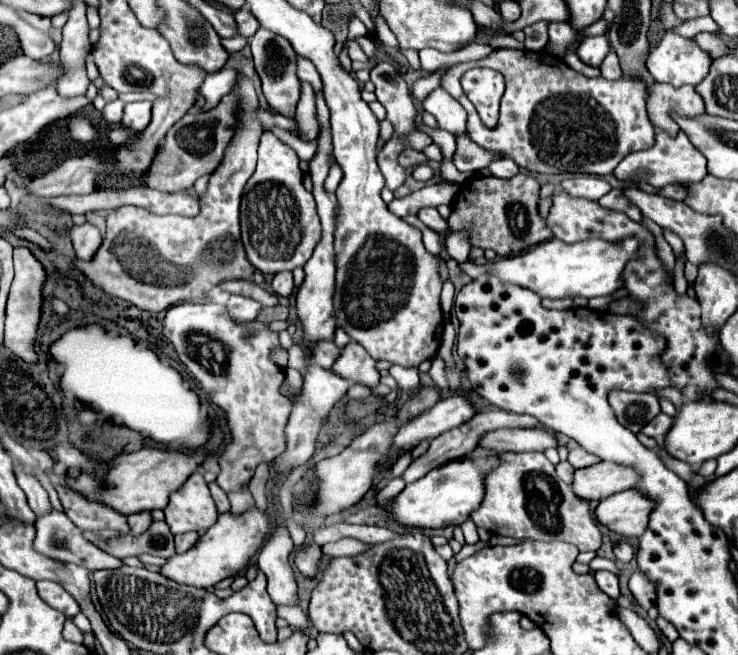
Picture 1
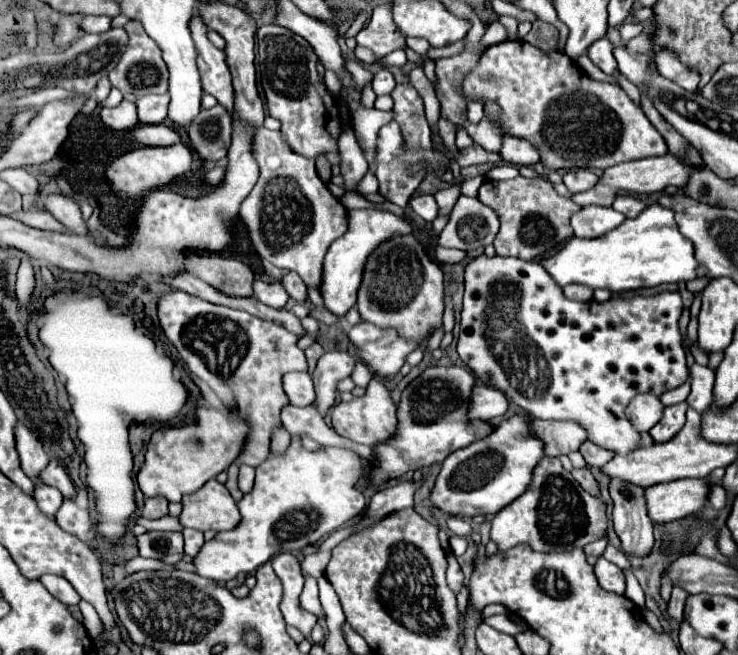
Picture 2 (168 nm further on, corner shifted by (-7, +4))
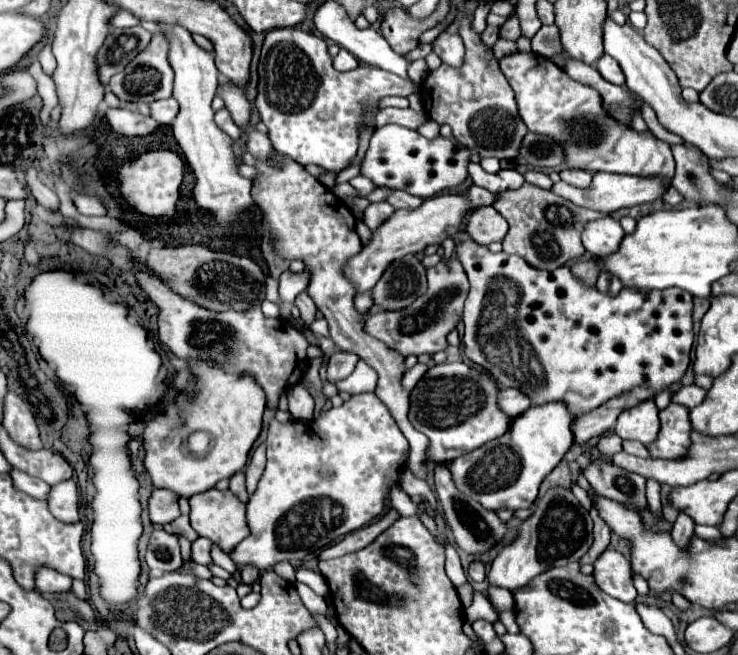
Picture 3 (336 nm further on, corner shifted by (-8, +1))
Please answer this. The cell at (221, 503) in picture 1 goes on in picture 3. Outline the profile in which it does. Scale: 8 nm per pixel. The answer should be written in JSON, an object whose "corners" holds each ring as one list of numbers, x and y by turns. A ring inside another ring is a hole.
{"corners":[[236,472,236,474,230,478,230,490,232,490,242,502,248,502,248,492,246,492,246,486,244,486,244,472]]}

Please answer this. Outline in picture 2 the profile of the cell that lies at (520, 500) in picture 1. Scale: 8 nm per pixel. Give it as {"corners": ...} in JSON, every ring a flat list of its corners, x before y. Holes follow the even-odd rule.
{"corners":[[545,457,535,467,529,489,493,517,491,541,497,543,497,549,503,555,523,543,533,547,533,551,545,553,571,551,573,547,581,549,607,533,605,509,605,503,583,491,573,475,561,467,557,457]]}

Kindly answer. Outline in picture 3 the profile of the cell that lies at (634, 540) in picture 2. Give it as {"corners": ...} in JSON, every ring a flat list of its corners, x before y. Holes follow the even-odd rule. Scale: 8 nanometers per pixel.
{"corners":[[600,458,584,470,590,486,604,498,620,504,630,504,634,508,646,508,646,478,632,474,628,470,618,470,612,460]]}

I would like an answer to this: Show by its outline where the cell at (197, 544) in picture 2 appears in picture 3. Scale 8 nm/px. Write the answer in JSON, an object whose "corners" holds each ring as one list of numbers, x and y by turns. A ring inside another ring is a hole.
{"corners":[[196,538,192,542,192,560,198,562,198,564,210,564,212,558,210,558,210,546,212,542,208,538]]}

